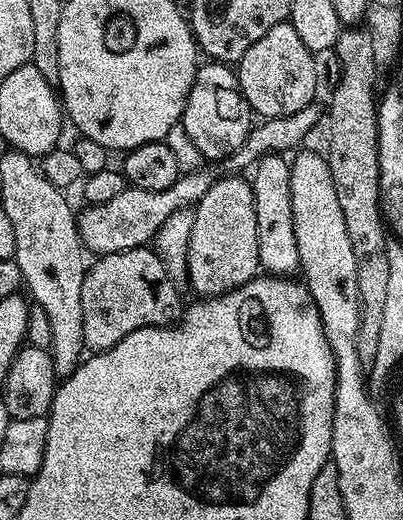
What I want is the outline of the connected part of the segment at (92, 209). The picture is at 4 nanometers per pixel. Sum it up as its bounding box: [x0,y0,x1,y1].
[76,166,217,255]

